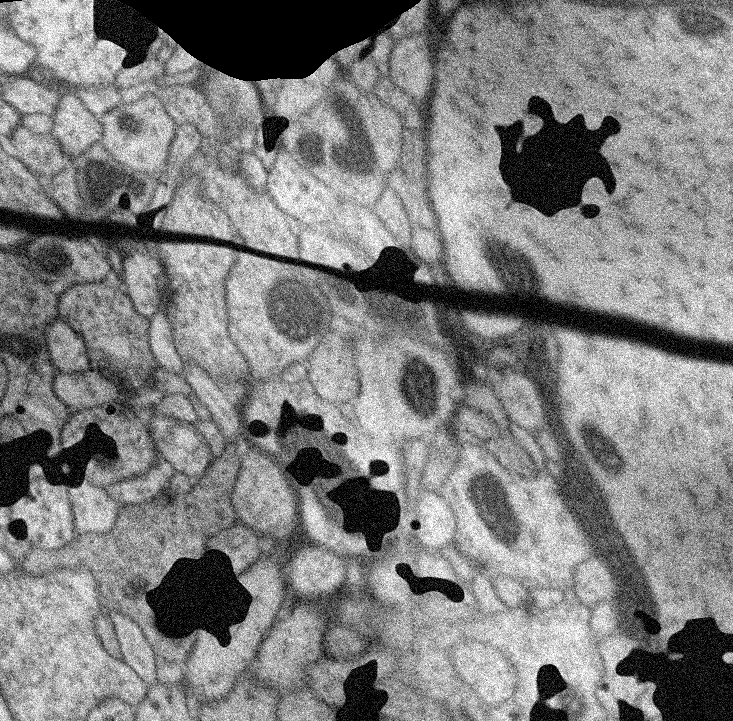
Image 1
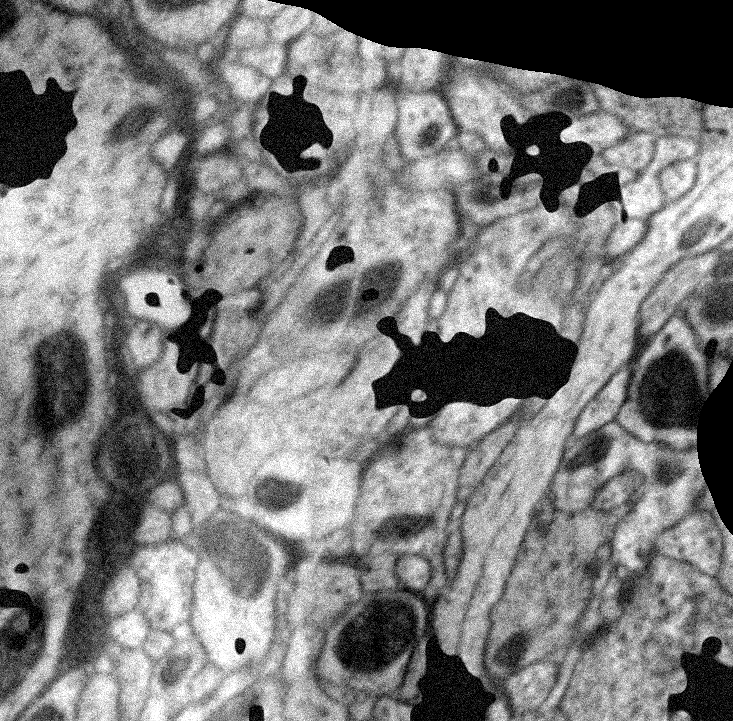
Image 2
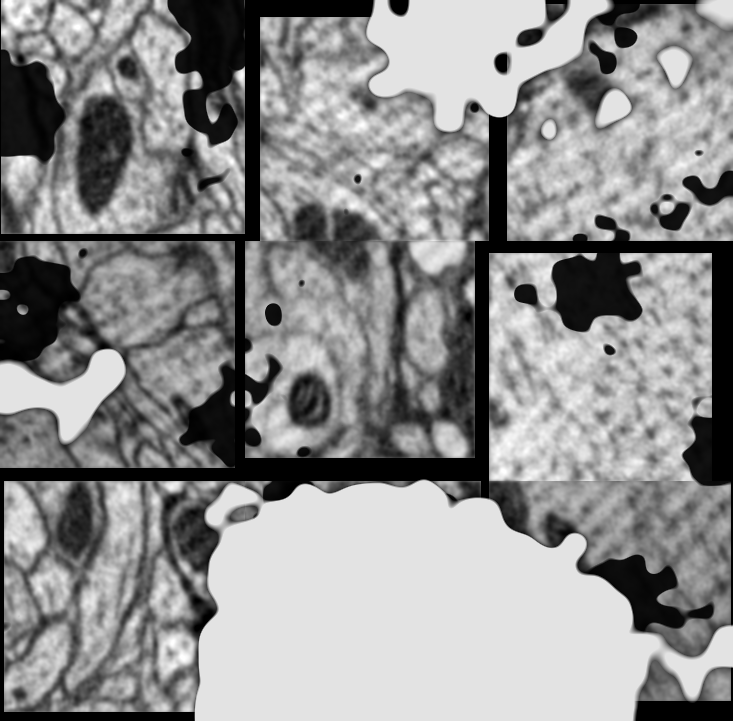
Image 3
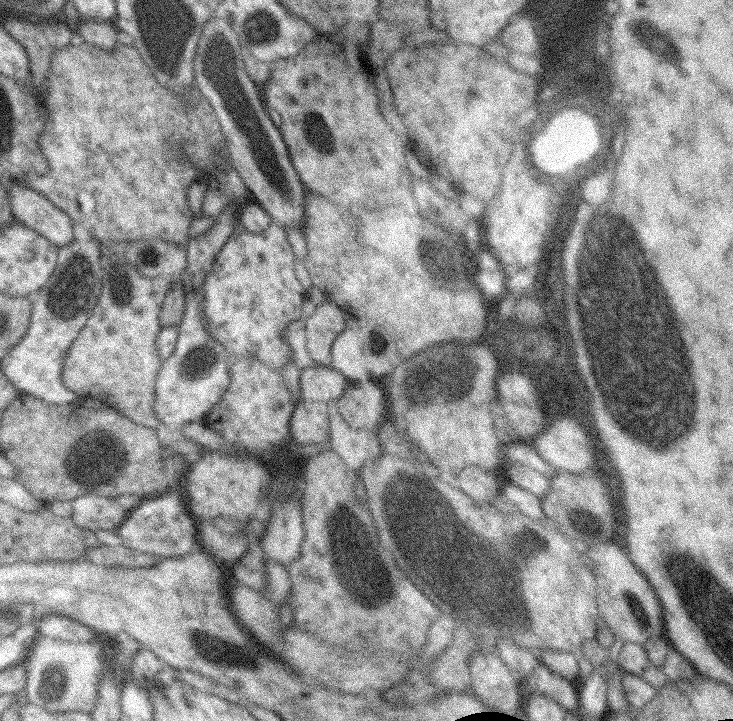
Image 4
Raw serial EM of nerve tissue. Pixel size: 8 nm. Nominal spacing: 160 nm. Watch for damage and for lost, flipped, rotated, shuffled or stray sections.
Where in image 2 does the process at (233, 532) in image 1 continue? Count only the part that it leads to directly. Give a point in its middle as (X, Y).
(414, 574)

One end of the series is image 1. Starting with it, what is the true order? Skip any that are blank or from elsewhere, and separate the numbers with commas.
1, 3, 2, 4

